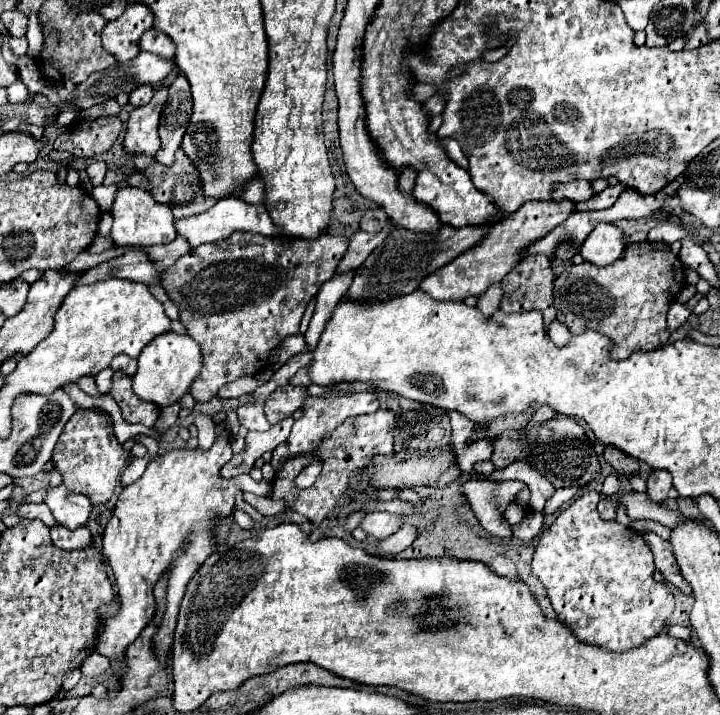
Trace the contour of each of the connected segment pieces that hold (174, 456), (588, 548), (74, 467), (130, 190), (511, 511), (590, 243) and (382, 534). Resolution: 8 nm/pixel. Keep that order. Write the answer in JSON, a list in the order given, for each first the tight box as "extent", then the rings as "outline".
[{"extent":[96,437,270,687],"outline":[[[218,437],[216,443],[212,445],[210,451],[202,449],[184,449],[184,451],[170,451],[164,455],[158,455],[154,461],[150,461],[148,469],[144,475],[124,487],[124,491],[118,497],[118,503],[114,507],[114,515],[108,521],[104,529],[104,547],[102,553],[108,561],[108,565],[114,571],[114,581],[118,587],[118,599],[120,599],[120,609],[114,617],[102,617],[98,637],[96,637],[96,653],[106,655],[112,661],[112,681],[116,687],[122,685],[122,677],[126,675],[126,649],[128,645],[142,633],[142,629],[154,619],[156,615],[156,601],[152,595],[154,585],[158,579],[168,573],[168,591],[166,591],[166,611],[162,615],[162,623],[158,625],[158,633],[154,635],[154,653],[160,663],[166,663],[172,655],[172,639],[174,639],[174,629],[176,629],[176,617],[180,609],[180,601],[184,597],[186,585],[190,583],[192,575],[200,569],[200,565],[216,551],[214,545],[214,527],[218,517],[228,517],[234,511],[234,497],[238,491],[250,491],[256,493],[258,497],[266,497],[270,491],[270,483],[266,479],[254,481],[250,475],[240,475],[236,479],[222,479],[220,469],[222,465],[232,459],[232,449],[230,449],[230,439],[228,437]]]},{"extent":[532,491,674,651],"outline":[[[588,491],[556,517],[556,521],[542,533],[540,543],[534,551],[532,573],[548,589],[548,597],[560,621],[580,641],[610,651],[626,651],[658,635],[658,631],[674,611],[674,595],[670,593],[670,587],[666,583],[654,581],[652,575],[656,567],[652,551],[644,543],[644,537],[634,529],[626,529],[618,521],[602,521],[596,511],[598,501],[600,495],[596,491]]]},{"extent":[52,409,130,505],"outline":[[[80,409],[72,419],[66,423],[52,455],[52,463],[62,473],[64,485],[72,493],[84,493],[90,503],[104,505],[114,497],[118,475],[122,467],[126,465],[130,453],[118,443],[114,431],[112,431],[112,419],[106,417],[106,413],[98,413],[94,409]]]},{"extent":[106,187,176,247],"outline":[[[120,187],[114,193],[114,203],[106,209],[114,217],[110,237],[118,247],[146,247],[146,245],[162,245],[172,243],[176,237],[174,217],[168,205],[156,203],[148,191],[136,187]]]},{"extent":[504,501,530,525],"outline":[[[512,501],[512,503],[506,507],[506,511],[504,511],[504,519],[506,519],[510,525],[518,525],[528,513],[530,513],[528,507],[524,507],[524,505]]]},{"extent":[580,223,626,265],"outline":[[[598,223],[580,247],[580,255],[594,265],[610,265],[620,259],[626,249],[624,231],[614,223]]]},{"extent":[360,513,400,541],"outline":[[[370,513],[364,517],[360,527],[368,533],[374,535],[378,541],[384,541],[386,537],[394,535],[400,529],[400,517],[392,513]]]}]

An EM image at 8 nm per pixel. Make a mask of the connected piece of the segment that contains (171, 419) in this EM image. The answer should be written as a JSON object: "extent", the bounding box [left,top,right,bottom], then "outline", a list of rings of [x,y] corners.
{"extent":[154,403,180,433],"outline":[[[180,403],[164,407],[164,409],[160,411],[160,419],[156,421],[154,429],[156,429],[158,433],[164,433],[164,431],[166,431],[170,425],[174,425],[174,423],[176,423],[176,419],[178,419],[178,413],[180,413]]]}

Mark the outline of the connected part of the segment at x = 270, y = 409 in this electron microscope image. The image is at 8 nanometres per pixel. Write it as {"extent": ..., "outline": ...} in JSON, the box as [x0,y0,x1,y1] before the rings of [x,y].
{"extent":[264,387,310,425],"outline":[[[278,387],[272,395],[268,395],[264,403],[264,413],[272,425],[280,423],[282,419],[290,417],[294,411],[298,411],[304,403],[304,399],[310,397],[308,387]]]}

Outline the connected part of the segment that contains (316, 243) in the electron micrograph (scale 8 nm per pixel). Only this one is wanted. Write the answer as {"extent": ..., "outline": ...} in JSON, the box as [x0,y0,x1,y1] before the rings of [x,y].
{"extent":[160,231,348,403],"outline":[[[236,231],[236,235],[230,235],[220,243],[206,243],[192,249],[164,271],[160,283],[172,303],[178,307],[180,321],[184,323],[188,335],[200,345],[202,351],[202,369],[190,387],[196,403],[210,401],[226,383],[242,375],[256,375],[268,367],[270,355],[282,343],[282,339],[298,333],[306,305],[312,297],[316,297],[320,283],[334,275],[346,249],[348,241],[330,233],[324,233],[312,241],[286,239],[284,243],[284,239]]]}

